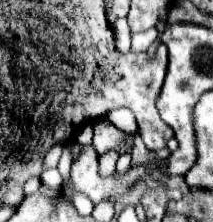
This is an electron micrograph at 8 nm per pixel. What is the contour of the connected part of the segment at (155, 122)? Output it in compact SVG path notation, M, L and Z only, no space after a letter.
M161 43L157 52L153 56L147 54L121 54L117 50L117 46L113 46L113 54L109 54L111 58L111 74L113 80L119 80L119 108L125 106L129 110L133 110L133 114L137 116L139 122L139 130L141 130L141 138L145 142L145 146L153 152L165 148L165 144L173 138L173 130L161 120L157 108L155 108L155 100L159 96L159 90L163 86L163 78L167 72L168 66L168 50L165 44Z

